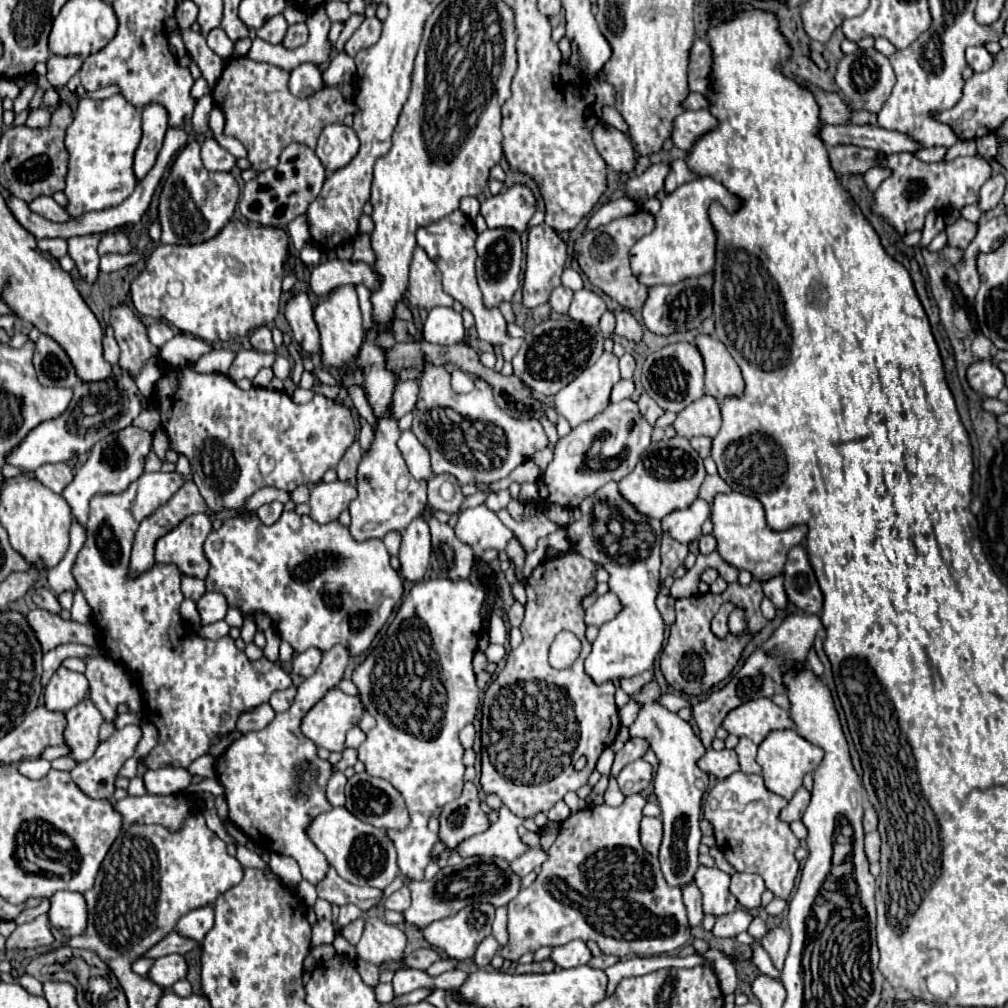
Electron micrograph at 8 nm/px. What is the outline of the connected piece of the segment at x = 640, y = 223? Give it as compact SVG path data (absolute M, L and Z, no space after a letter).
M639 210L635 216L623 216L617 218L605 226L599 226L597 230L589 230L585 234L581 234L575 240L575 258L581 266L581 270L585 272L585 276L589 278L589 282L597 288L601 288L607 296L615 298L615 302L619 302L623 308L641 308L647 300L649 288L643 286L641 282L637 282L637 278L631 274L629 268L629 250L631 246L645 234L649 234L655 228L655 220L649 212Z

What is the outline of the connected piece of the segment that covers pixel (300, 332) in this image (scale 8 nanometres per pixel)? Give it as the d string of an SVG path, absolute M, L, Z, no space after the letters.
M305 292L291 294L285 306L285 318L291 326L293 338L301 344L305 354L319 352L319 330L313 320L313 306Z

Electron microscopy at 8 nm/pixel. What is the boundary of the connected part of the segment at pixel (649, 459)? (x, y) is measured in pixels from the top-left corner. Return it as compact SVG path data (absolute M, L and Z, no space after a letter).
M675 436L671 440L651 442L651 446L641 454L635 470L617 482L621 496L643 516L661 520L673 510L683 510L693 504L699 494L699 486L705 478L705 468L701 456L691 448L687 438Z

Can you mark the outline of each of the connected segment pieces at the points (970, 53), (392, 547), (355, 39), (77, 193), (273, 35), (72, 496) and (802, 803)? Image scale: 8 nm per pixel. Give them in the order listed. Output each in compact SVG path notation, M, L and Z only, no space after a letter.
M973 46L973 48L967 48L967 64L975 72L983 72L983 70L991 68L993 56L987 52L985 46Z
M389 532L383 538L383 544L385 544L385 548L389 550L391 556L397 556L399 554L399 544L401 544L401 532Z
M365 18L365 22L353 32L353 36L345 44L345 52L355 56L361 48L373 46L381 36L381 22L377 18Z
M115 94L107 100L91 100L91 98L79 100L75 120L67 128L65 136L65 146L69 150L69 174L65 194L69 198L67 212L73 218L85 212L113 208L131 196L133 188L137 186L137 178L133 174L133 156L139 140L141 140L141 112L137 112L121 94Z
M281 14L273 16L271 20L267 20L259 30L257 30L257 38L269 42L269 44L281 44L283 36L287 32L287 22Z
M129 426L121 432L113 432L105 436L105 440L99 440L91 448L87 462L77 470L73 482L67 484L63 490L63 498L67 500L75 522L85 528L89 518L89 502L95 494L121 494L131 482L135 482L143 474L143 462L149 450L151 450L151 434L135 426Z
M799 788L795 792L795 796L789 800L789 804L779 812L779 820L787 822L787 824L793 822L793 820L801 820L803 812L805 812L805 808L809 804L809 798L811 798L811 794L805 788Z

